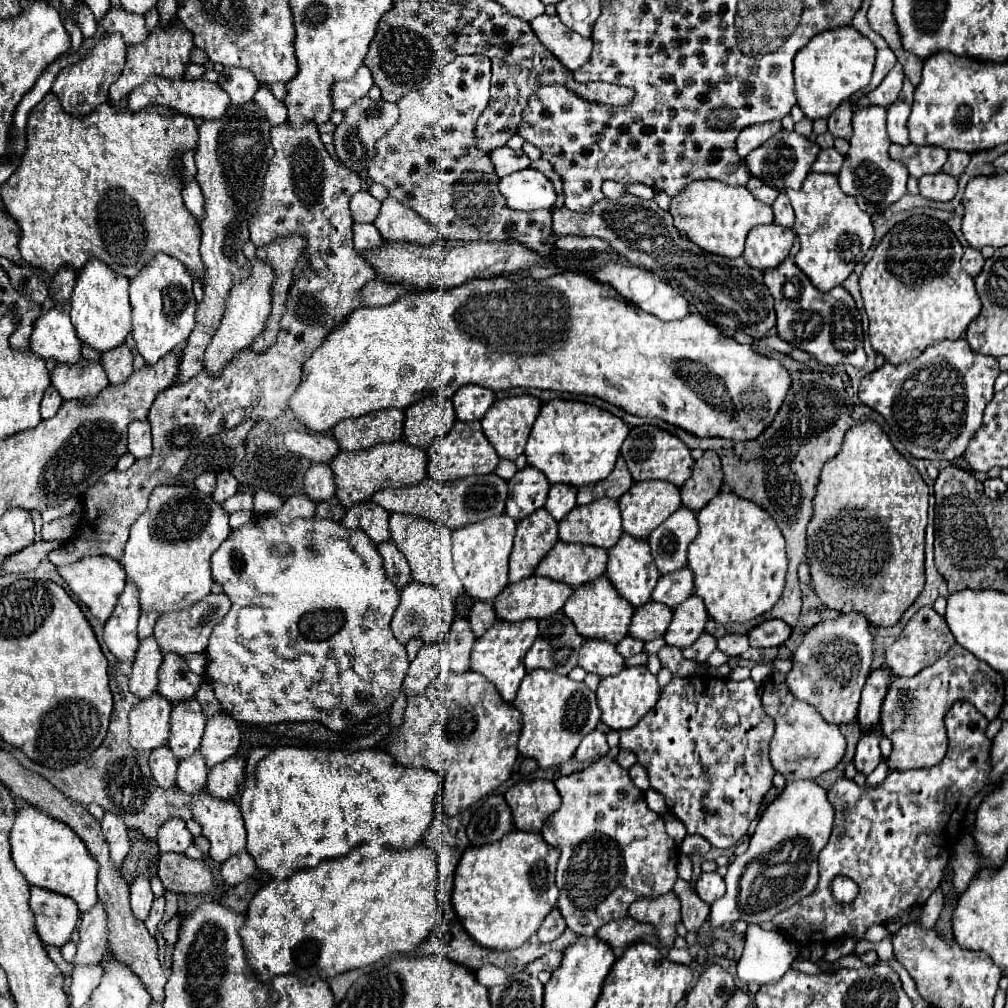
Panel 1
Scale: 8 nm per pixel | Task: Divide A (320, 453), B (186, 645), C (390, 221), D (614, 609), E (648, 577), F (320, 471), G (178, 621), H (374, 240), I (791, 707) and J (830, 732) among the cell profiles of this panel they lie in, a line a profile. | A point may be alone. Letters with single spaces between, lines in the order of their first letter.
A
B G
C
D
E
F
H
I J

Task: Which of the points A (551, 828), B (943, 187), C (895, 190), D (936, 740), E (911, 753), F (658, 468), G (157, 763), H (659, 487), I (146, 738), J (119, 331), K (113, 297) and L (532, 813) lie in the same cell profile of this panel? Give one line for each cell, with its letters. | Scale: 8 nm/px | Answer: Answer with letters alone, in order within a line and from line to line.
A
B
C
D E
F
G
H
I
J K
L

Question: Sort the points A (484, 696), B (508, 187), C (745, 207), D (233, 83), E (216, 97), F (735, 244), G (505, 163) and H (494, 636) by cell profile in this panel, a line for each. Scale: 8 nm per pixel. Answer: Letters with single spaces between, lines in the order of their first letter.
A
B
C F
D
E
G
H

